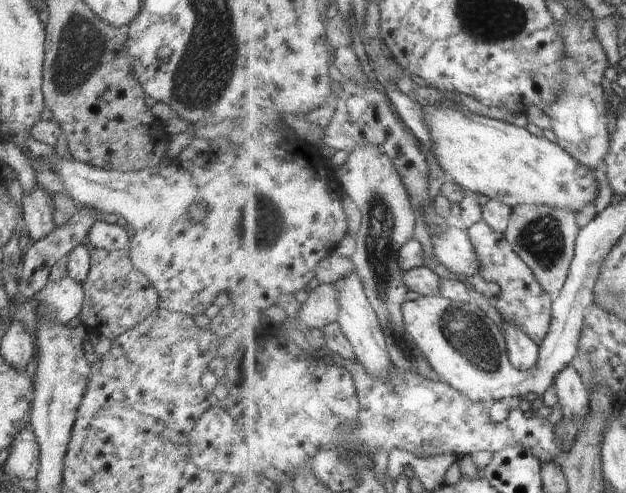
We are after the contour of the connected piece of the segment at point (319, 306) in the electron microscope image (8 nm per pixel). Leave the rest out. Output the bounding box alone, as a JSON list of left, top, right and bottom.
[302,283,340,330]

